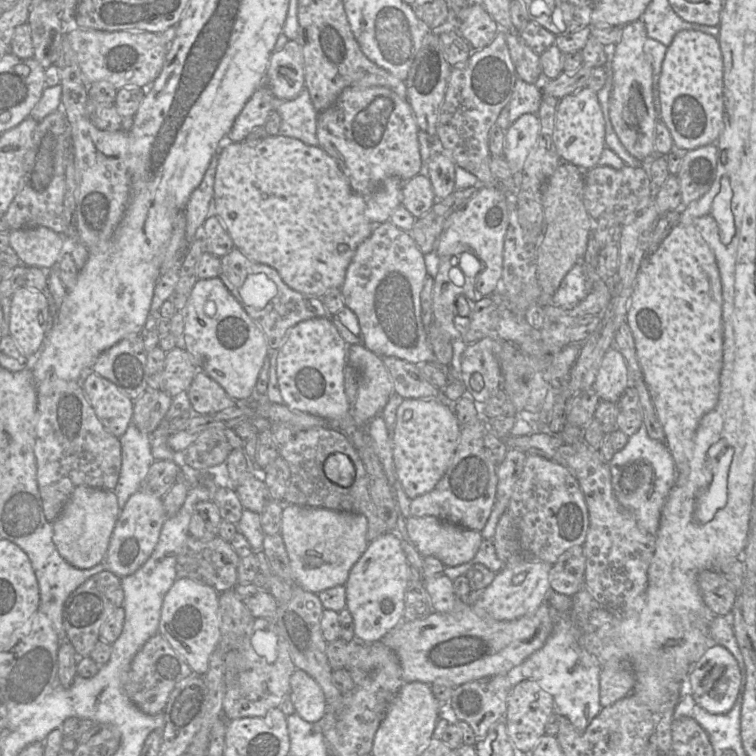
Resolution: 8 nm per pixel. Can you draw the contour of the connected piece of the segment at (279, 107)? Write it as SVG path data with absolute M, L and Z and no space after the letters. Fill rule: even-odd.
M306 86L292 100L273 98L273 110L281 116L278 135L298 139L310 146L318 146L317 117L310 93Z

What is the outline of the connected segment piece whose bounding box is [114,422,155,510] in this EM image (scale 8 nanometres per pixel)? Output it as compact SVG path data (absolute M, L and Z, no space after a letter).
M132 422L120 437L120 443L122 464L114 492L121 510L128 499L143 487L155 459L151 452L151 434L141 432Z

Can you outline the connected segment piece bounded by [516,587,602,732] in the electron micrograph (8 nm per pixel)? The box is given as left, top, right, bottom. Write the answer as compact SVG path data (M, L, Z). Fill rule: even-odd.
M583 587L581 588L573 597L572 597L572 606L571 609L569 610L569 612L564 612L564 613L555 613L553 611L553 630L550 634L550 636L548 637L547 641L545 642L545 644L539 649L537 650L535 653L533 653L530 657L528 657L522 664L521 666L519 666L519 670L516 672L517 676L519 679L524 679L524 680L531 680L536 682L544 691L546 691L547 693L549 693L554 701L554 705L555 705L555 713L564 716L565 718L567 718L572 725L574 726L574 728L578 731L578 732L584 732L587 727L590 725L590 723L592 722L592 720L600 713L602 706L600 704L600 673L602 671L602 665L599 663L598 659L591 655L590 653L588 653L584 648L582 648L579 644L579 639L582 636L583 633L593 633L594 631L596 631L597 629L593 629L593 627L590 625L589 622L589 617L591 612L600 607L599 604L593 599L593 597L590 595L590 593L588 592L588 590Z

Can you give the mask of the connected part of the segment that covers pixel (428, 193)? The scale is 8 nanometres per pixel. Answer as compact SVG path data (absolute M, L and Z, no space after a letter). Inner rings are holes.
M417 174L403 183L401 204L417 219L434 205L436 196L430 179Z

